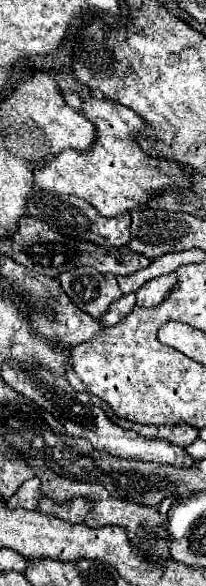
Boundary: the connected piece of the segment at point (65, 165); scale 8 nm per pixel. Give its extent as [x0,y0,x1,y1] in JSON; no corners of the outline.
[34,97,188,217]

